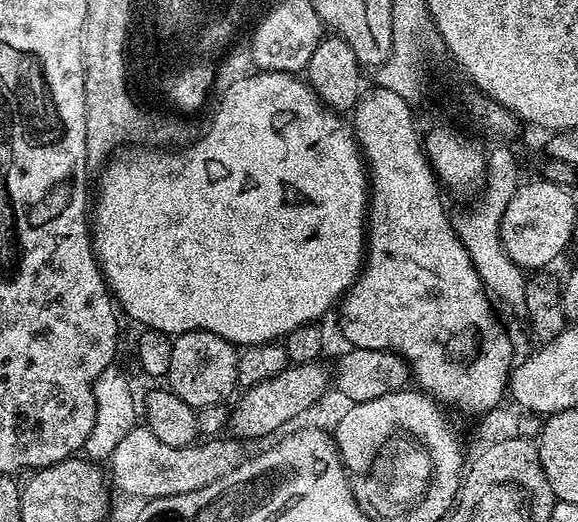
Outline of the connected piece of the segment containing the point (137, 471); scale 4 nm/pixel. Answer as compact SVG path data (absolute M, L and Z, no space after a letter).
M134 426L108 458L107 468L113 471L112 487L129 496L145 496L141 498L146 501L163 496L185 496L188 492L205 488L211 482L222 480L242 463L242 441L237 438L223 439L209 438L203 442L206 444L197 442L188 448L176 448L167 446L167 442L159 442L147 426Z

